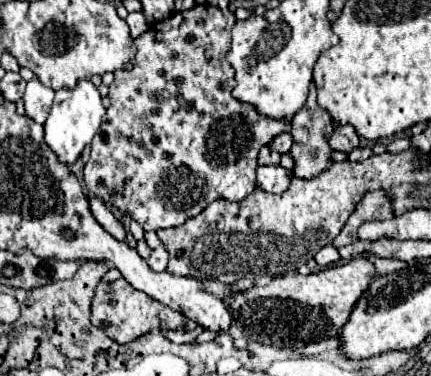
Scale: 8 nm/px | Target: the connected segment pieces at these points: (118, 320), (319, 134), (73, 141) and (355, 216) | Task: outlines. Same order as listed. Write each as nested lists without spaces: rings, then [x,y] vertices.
[[[116,279],[112,283],[100,281],[96,287],[96,295],[92,299],[92,313],[90,321],[94,327],[102,329],[110,339],[116,343],[130,343],[138,339],[140,335],[152,331],[152,329],[174,329],[174,331],[192,331],[196,329],[196,323],[180,315],[178,311],[172,311],[170,307],[162,305],[160,301],[148,297],[146,293],[134,289],[126,279]]]
[[[312,85],[312,91],[310,91],[308,101],[304,105],[304,111],[300,111],[296,115],[296,119],[292,119],[292,129],[290,129],[290,135],[294,139],[292,149],[290,149],[290,155],[294,159],[294,169],[292,169],[294,177],[298,177],[298,179],[314,179],[322,171],[330,169],[330,165],[334,163],[332,161],[332,149],[328,145],[328,139],[332,137],[332,133],[334,133],[332,119],[324,109],[318,107],[318,103],[316,103],[316,87]]]
[[[80,81],[74,89],[62,87],[56,91],[50,115],[44,123],[44,141],[56,153],[60,163],[72,165],[80,157],[84,147],[92,141],[92,137],[100,129],[104,113],[106,109],[100,101],[100,93],[90,81]]]
[[[372,191],[372,193],[368,193],[360,201],[360,207],[356,207],[356,211],[350,215],[350,219],[346,221],[346,225],[338,233],[338,237],[332,241],[332,245],[336,249],[340,249],[340,247],[356,241],[358,239],[356,231],[366,221],[374,221],[374,219],[382,221],[382,219],[394,217],[390,201],[392,201],[392,195],[388,195],[388,191]]]

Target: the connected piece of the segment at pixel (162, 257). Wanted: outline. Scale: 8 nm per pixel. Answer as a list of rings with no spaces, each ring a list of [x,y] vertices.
[[[160,245],[160,247],[156,247],[152,251],[152,255],[148,257],[148,265],[154,271],[166,271],[166,267],[168,267],[168,251],[164,251],[164,245]]]

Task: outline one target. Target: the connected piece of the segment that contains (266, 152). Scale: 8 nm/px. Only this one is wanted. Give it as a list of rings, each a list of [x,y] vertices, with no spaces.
[[[262,147],[260,155],[258,155],[258,163],[260,165],[280,165],[280,155],[276,155],[276,151],[272,151],[270,147]]]

